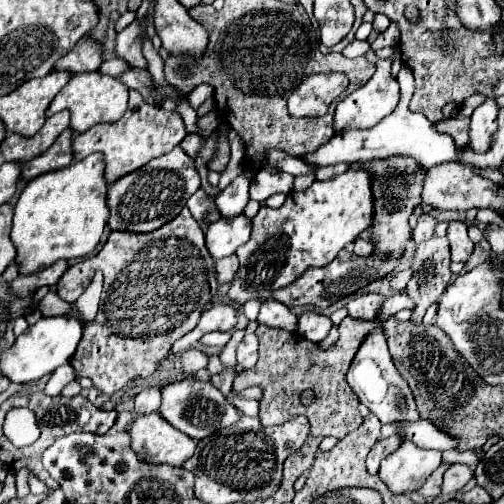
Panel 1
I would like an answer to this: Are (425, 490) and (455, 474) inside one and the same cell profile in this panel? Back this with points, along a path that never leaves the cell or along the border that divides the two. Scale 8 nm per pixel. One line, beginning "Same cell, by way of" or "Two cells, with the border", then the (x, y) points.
Two cells, with the border (440, 493), (443, 474), (450, 465)

